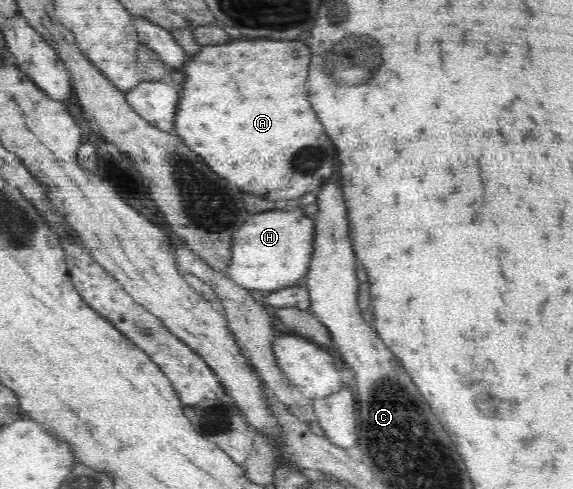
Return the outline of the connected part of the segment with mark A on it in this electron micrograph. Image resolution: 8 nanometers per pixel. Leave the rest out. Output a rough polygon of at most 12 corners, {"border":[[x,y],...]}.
{"border":[[299,40],[206,45],[175,134],[247,194],[335,170]]}

